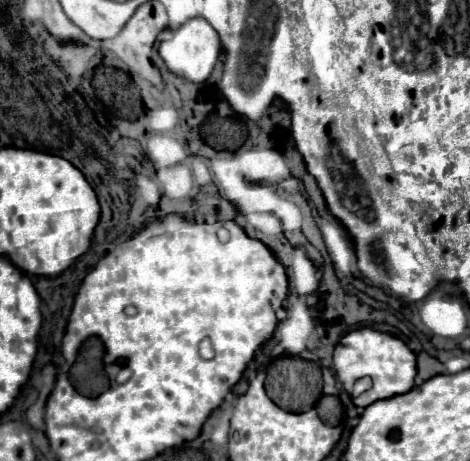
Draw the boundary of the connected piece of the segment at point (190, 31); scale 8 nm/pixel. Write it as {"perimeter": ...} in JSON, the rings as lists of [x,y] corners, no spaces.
{"perimeter":[[[190,18],[188,22],[184,22],[174,32],[174,36],[170,40],[164,40],[160,44],[158,52],[160,52],[162,60],[164,60],[164,64],[168,66],[168,70],[172,70],[174,74],[184,76],[184,78],[188,78],[192,82],[204,82],[210,76],[210,72],[212,72],[212,68],[214,68],[214,64],[218,60],[220,48],[222,48],[220,46],[220,36],[210,26],[210,22],[204,20],[204,18]]]}

